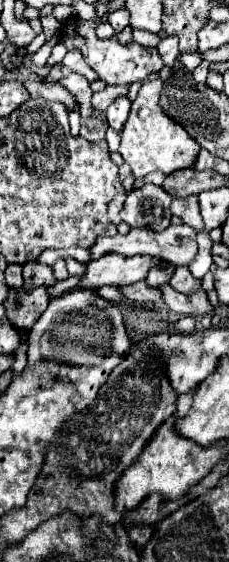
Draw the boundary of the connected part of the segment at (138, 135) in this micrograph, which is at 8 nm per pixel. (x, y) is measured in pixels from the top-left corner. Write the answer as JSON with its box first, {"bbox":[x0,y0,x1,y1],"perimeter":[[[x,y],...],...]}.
{"bbox":[119,79,201,179],"perimeter":[[[161,79],[145,81],[137,99],[131,105],[131,113],[127,123],[123,125],[123,131],[119,131],[121,137],[119,153],[123,155],[125,163],[131,165],[135,179],[141,179],[151,171],[173,173],[177,169],[191,167],[201,149],[199,143],[195,143],[195,139],[191,139],[191,135],[179,123],[175,123],[169,115],[163,115],[163,109],[159,107],[161,89],[163,89]]]}

